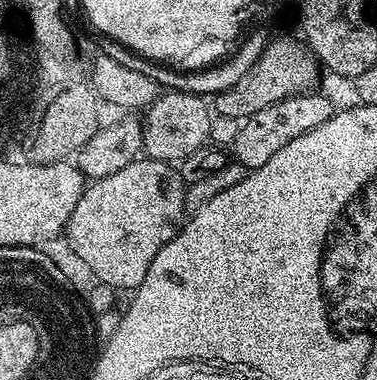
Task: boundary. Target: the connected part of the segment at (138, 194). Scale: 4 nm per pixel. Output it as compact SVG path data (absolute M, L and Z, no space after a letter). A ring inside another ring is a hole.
M151 159L134 160L114 175L95 178L70 215L68 245L91 276L118 291L135 291L146 279L154 255L174 239L185 220L185 188L185 181L169 162Z

